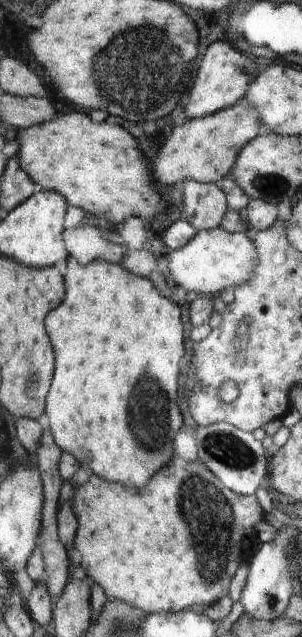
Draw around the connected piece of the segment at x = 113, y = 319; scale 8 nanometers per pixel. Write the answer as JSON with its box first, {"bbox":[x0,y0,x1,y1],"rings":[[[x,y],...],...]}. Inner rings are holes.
{"bbox":[46,257,185,487],"rings":[[[77,257],[69,258],[69,273],[67,277],[67,287],[69,287],[69,295],[67,301],[55,311],[51,313],[51,317],[47,319],[49,325],[49,333],[55,341],[57,353],[59,353],[59,369],[55,375],[55,385],[51,389],[51,397],[47,403],[46,413],[50,417],[52,430],[57,443],[65,452],[75,454],[83,466],[87,465],[93,472],[110,482],[127,484],[129,487],[145,487],[145,483],[159,473],[169,459],[173,457],[173,447],[171,447],[171,439],[181,429],[183,417],[181,411],[177,407],[177,399],[179,399],[179,385],[177,385],[177,377],[179,377],[179,361],[185,355],[183,349],[183,325],[181,325],[181,311],[176,303],[171,303],[169,299],[165,299],[163,293],[157,289],[157,285],[150,278],[139,277],[131,271],[127,271],[121,265],[111,265],[109,261],[93,261],[87,265],[81,265]]]}

